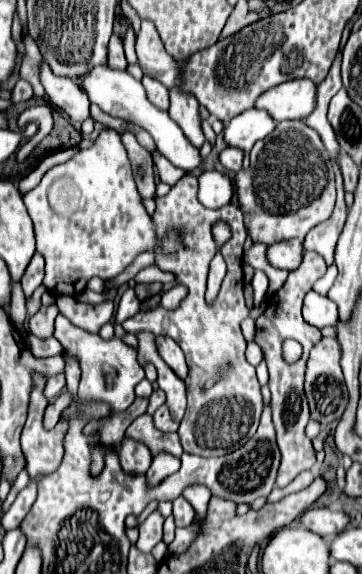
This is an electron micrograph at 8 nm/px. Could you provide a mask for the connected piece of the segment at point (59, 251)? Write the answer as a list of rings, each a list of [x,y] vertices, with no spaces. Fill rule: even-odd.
[[[104,130],[104,136],[98,136],[92,148],[50,168],[42,182],[24,194],[24,204],[38,236],[36,250],[46,260],[42,284],[54,296],[82,294],[94,276],[106,282],[112,280],[142,252],[156,254],[156,250],[160,250],[168,256],[186,248],[184,234],[176,228],[168,228],[166,236],[156,234],[156,226],[138,194],[128,152],[116,130]],[[64,178],[70,180],[72,204],[68,206],[66,200],[50,204],[50,186]]]

